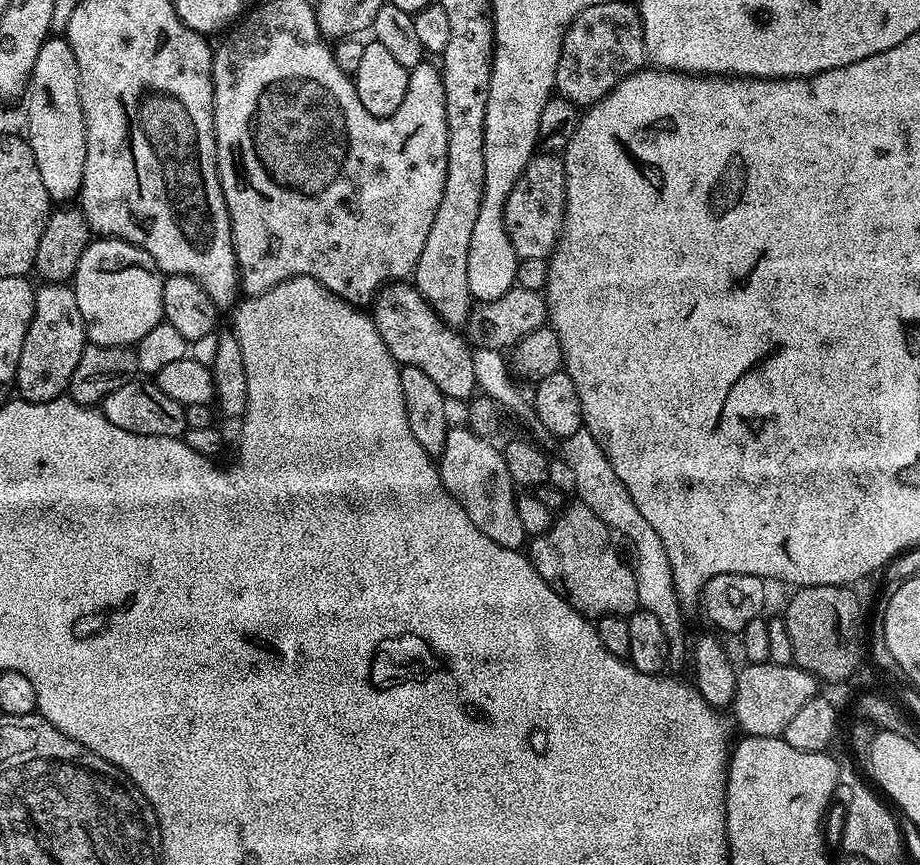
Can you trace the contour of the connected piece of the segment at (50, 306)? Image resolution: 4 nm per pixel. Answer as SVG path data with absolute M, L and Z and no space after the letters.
M50 283L37 287L34 314L26 330L26 342L22 342L22 358L18 358L14 388L19 399L30 402L61 399L67 393L78 358L82 358L87 343L89 339L84 333L82 310L78 310L75 287Z

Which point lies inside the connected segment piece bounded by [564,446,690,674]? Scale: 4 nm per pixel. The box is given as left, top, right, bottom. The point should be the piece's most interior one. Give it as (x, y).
(598, 486)

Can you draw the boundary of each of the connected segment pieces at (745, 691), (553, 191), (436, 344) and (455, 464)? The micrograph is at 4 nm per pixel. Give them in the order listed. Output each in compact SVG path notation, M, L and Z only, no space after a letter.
M745 663L736 674L736 689L730 711L740 723L741 733L750 736L780 736L794 719L794 714L806 706L818 692L818 681L806 670L792 664Z
M551 151L542 152L533 155L529 163L525 165L504 202L504 229L514 246L517 257L521 260L542 258L547 261L554 251L564 224L568 192L564 162L559 155Z
M415 283L384 284L371 305L370 315L378 334L382 334L382 342L386 342L386 350L390 350L397 364L422 370L447 399L469 399L477 391L471 358L473 345L428 305Z
M466 426L449 427L446 450L442 450L438 457L440 477L446 490L460 503L462 510L466 510L470 522L474 522L474 526L478 526L478 530L486 534L490 542L520 550L525 547L526 534L518 518L518 492L510 478L510 470L506 470L503 451L492 443L491 439L474 434Z

